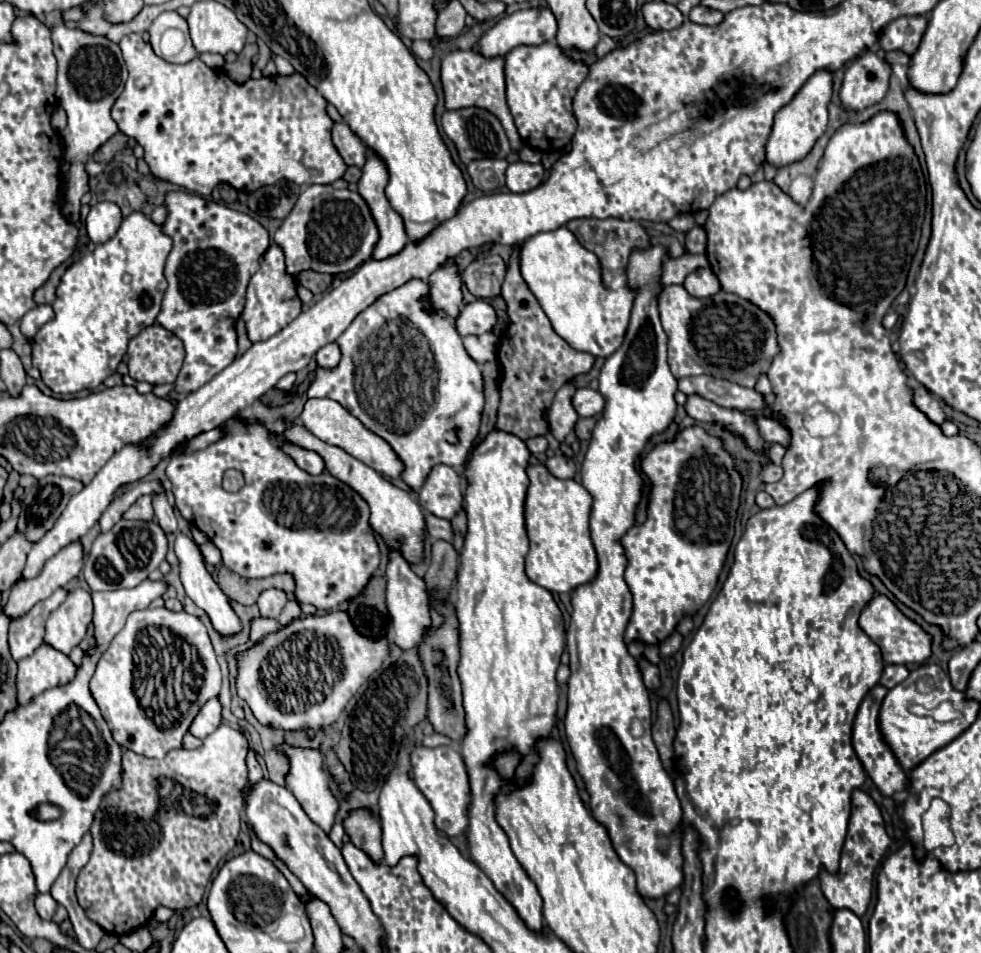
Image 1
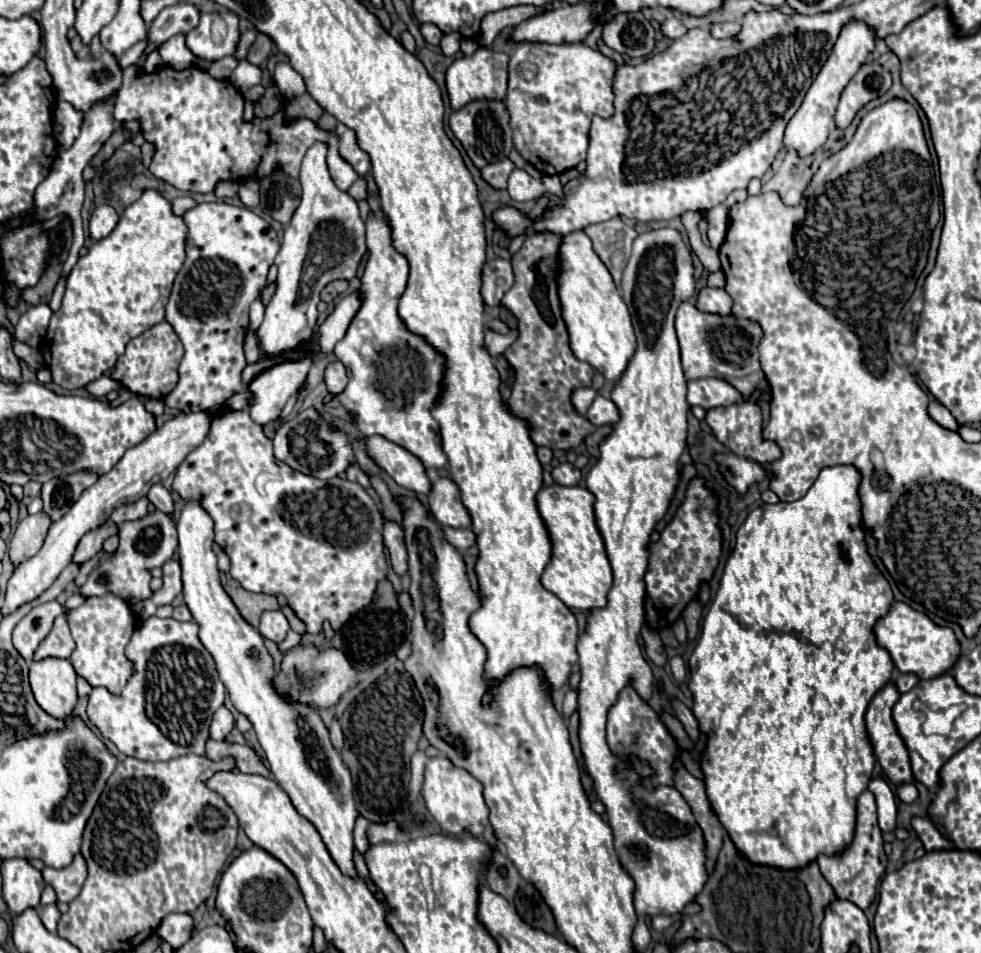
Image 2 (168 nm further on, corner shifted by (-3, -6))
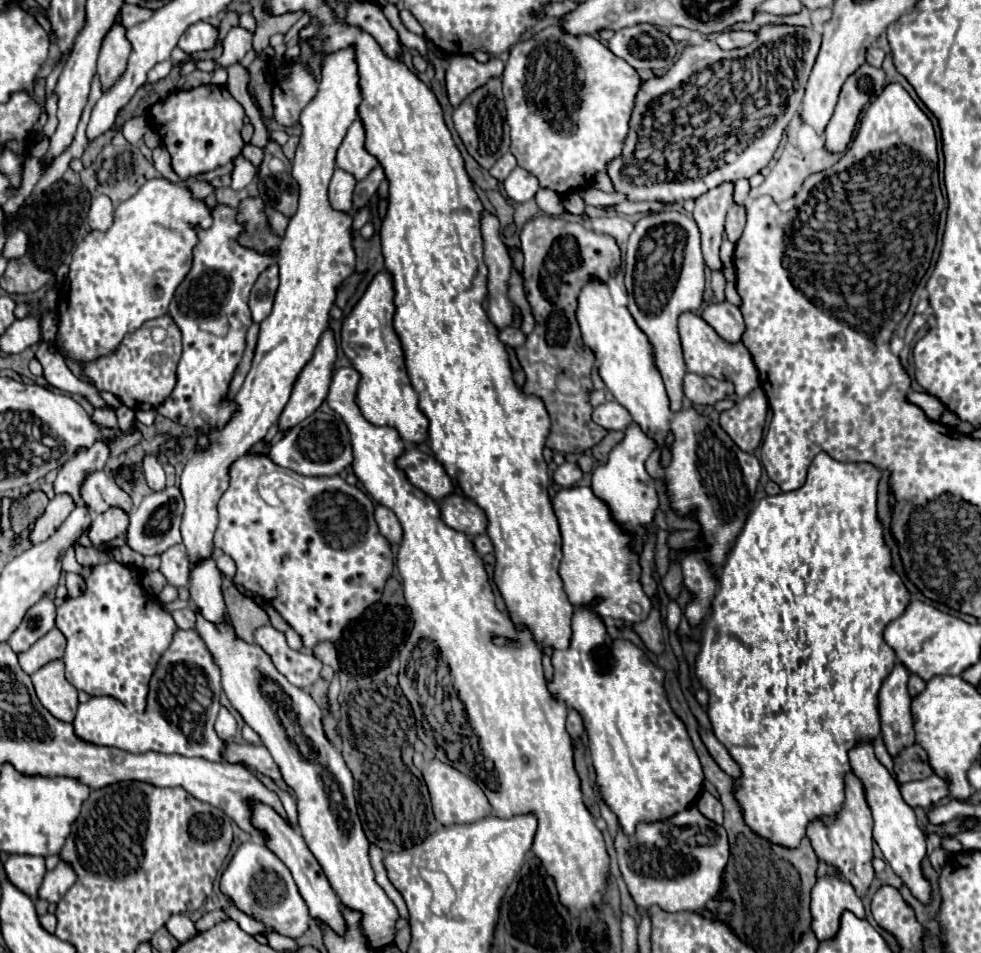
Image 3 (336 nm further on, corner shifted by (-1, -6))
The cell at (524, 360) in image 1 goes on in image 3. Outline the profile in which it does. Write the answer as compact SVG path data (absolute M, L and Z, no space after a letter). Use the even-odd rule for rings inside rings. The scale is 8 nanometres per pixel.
M547 214L527 220L521 230L521 250L525 254L525 296L537 322L535 330L527 336L527 342L515 350L527 374L523 392L539 396L545 402L551 416L547 446L561 452L583 454L599 444L607 430L591 420L593 408L589 404L589 394L593 390L591 368L595 356L581 340L581 330L577 324L577 296L587 280L607 284L617 276L621 266L621 250L613 236L601 236L581 222L569 222Z

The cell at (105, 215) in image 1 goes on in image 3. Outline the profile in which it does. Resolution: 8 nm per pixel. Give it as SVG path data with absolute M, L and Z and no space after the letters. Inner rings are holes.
M97 196L93 200L87 222L93 230L107 230L113 224L113 204L107 196Z

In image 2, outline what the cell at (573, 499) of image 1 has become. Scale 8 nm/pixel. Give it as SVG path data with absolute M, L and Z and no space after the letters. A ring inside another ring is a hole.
M551 484L537 492L537 508L551 538L551 560L543 570L541 584L559 596L567 606L579 608L583 612L591 608L603 608L613 582L603 538L595 524L593 502L595 496L581 486L567 488L561 484Z

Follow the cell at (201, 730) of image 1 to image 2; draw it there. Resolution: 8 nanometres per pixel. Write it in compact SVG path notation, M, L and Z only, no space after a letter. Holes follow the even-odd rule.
M221 706L221 708L215 712L213 720L211 720L209 738L211 738L211 740L225 740L233 726L235 726L235 722L233 722L231 712L229 712L225 706Z

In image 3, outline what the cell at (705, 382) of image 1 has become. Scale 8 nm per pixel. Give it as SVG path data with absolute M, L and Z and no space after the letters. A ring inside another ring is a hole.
M687 372L683 378L683 394L691 400L691 404L715 404L727 396L733 396L735 388L729 380Z

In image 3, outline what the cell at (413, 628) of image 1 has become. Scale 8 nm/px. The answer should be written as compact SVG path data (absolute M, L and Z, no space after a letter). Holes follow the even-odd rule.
M377 504L377 506L375 506L375 522L377 522L377 526L379 526L379 532L381 532L389 542L401 542L401 536L403 536L401 524L399 524L397 516L395 516L389 508Z

